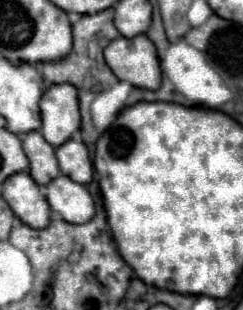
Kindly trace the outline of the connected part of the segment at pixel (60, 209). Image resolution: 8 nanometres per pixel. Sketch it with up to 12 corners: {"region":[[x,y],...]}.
{"region":[[58,176],[46,200],[62,220],[84,224],[94,218],[86,186]]}

